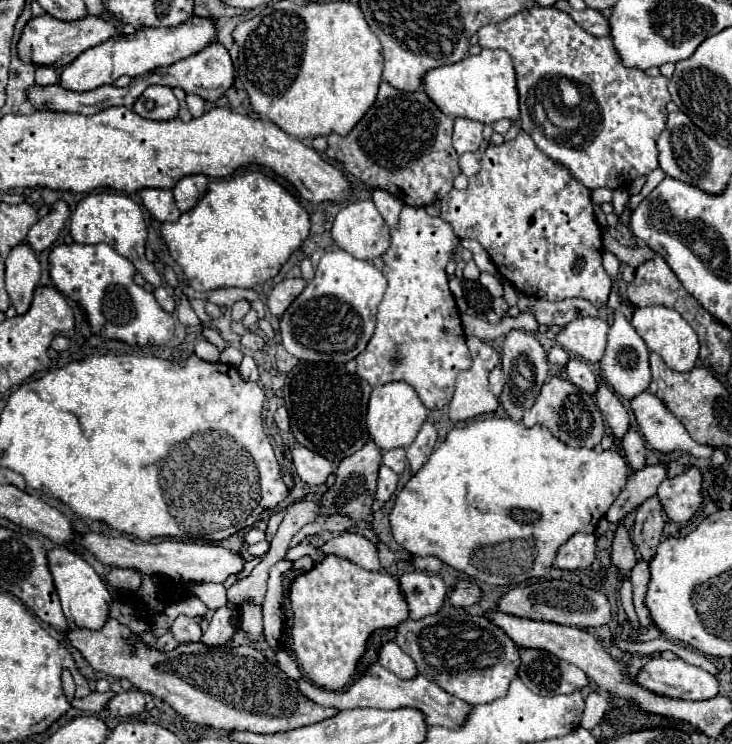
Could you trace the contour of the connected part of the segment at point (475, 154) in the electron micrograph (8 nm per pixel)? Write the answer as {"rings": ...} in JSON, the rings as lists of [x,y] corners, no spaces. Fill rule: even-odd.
{"rings":[[[472,151],[472,153],[464,153],[460,155],[460,169],[466,177],[472,177],[480,171],[480,159],[482,159],[482,153],[480,151]]]}

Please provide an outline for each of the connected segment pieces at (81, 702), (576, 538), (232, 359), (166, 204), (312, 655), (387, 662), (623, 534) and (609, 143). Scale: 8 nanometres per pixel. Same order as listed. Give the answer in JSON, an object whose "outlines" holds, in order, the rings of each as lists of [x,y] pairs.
{"outlines":[[[[92,691],[90,695],[86,695],[86,697],[82,697],[82,699],[74,699],[74,701],[72,701],[72,707],[82,709],[82,711],[86,711],[86,713],[98,713],[98,711],[102,711],[102,709],[106,707],[106,703],[108,703],[110,697],[114,697],[112,691],[108,691],[108,693]]],[[[576,533],[572,535],[556,555],[556,567],[560,569],[586,569],[596,557],[596,535],[594,533]]],[[[226,347],[226,349],[220,353],[220,361],[226,363],[226,365],[234,365],[234,367],[240,365],[242,357],[244,357],[244,355],[242,355],[238,349],[234,349],[234,347]]],[[[148,187],[142,189],[142,203],[144,207],[152,213],[152,217],[156,217],[158,221],[178,221],[180,211],[174,203],[174,195],[170,189],[156,189],[156,187]]],[[[326,555],[310,571],[298,575],[292,581],[290,607],[294,611],[292,649],[296,653],[298,665],[314,685],[328,691],[342,691],[348,685],[360,657],[366,651],[368,637],[376,629],[392,629],[398,627],[404,619],[408,619],[408,605],[404,601],[404,595],[400,593],[398,579],[394,579],[388,571],[364,571],[352,561],[336,555]]],[[[394,641],[386,643],[380,649],[380,665],[386,667],[388,671],[392,671],[400,679],[414,679],[418,675],[414,659],[410,655],[406,655]]],[[[618,523],[616,531],[614,531],[614,541],[612,541],[612,563],[620,569],[622,575],[630,573],[632,567],[636,565],[638,557],[636,557],[636,551],[634,551],[634,545],[630,541],[630,535],[628,535],[628,529]]],[[[558,1],[548,9],[534,7],[522,11],[502,23],[484,25],[478,31],[480,47],[504,49],[512,57],[520,99],[520,127],[534,139],[540,151],[566,165],[588,189],[626,187],[636,177],[648,175],[658,167],[656,139],[666,127],[666,103],[670,101],[668,79],[662,75],[648,77],[640,69],[624,67],[614,51],[612,39],[602,37],[608,33],[608,19],[600,11],[574,11],[568,1]]]]}

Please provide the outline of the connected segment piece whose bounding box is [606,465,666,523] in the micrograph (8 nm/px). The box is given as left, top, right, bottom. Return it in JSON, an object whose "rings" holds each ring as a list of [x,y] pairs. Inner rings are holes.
{"rings":[[[646,465],[642,471],[636,471],[628,477],[628,483],[624,491],[618,495],[618,499],[608,509],[606,517],[610,523],[618,523],[624,519],[626,513],[642,505],[648,497],[656,495],[658,485],[666,479],[666,467],[664,465]]]}

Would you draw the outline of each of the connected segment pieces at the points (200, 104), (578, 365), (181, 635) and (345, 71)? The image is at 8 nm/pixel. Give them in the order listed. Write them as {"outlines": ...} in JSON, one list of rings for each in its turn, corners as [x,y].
{"outlines":[[[[186,95],[186,105],[192,117],[200,117],[204,113],[204,99],[198,95]]],[[[572,357],[572,359],[568,361],[568,365],[566,365],[566,371],[568,371],[568,379],[570,379],[576,387],[580,387],[584,393],[588,393],[588,395],[594,395],[594,393],[596,393],[596,389],[598,389],[598,379],[596,379],[596,375],[592,373],[592,369],[590,369],[588,363],[584,363],[584,361],[578,359],[578,357]]],[[[178,615],[176,621],[172,623],[170,627],[172,635],[176,637],[178,643],[188,643],[188,641],[200,641],[200,625],[192,619],[192,617],[186,617],[186,615]]],[[[278,1],[262,9],[250,21],[240,23],[232,31],[232,37],[240,47],[238,77],[244,83],[252,109],[274,121],[288,135],[300,139],[326,137],[330,133],[348,135],[376,99],[384,63],[382,45],[370,31],[356,3],[330,1],[296,5]]]]}

